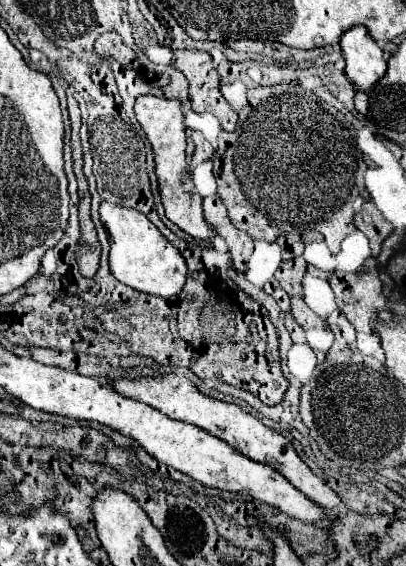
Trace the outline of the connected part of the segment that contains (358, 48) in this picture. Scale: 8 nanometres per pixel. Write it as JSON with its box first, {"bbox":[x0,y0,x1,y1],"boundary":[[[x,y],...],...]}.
{"bbox":[342,27,384,89],"boundary":[[[352,27],[342,35],[342,53],[346,57],[346,77],[360,89],[370,89],[384,73],[384,51],[376,45],[364,27]]]}

